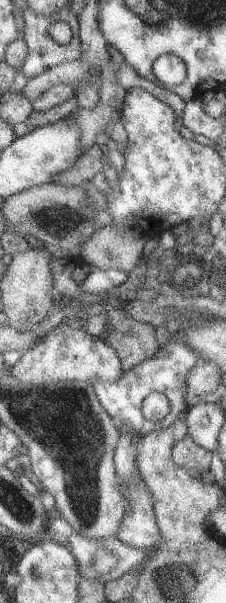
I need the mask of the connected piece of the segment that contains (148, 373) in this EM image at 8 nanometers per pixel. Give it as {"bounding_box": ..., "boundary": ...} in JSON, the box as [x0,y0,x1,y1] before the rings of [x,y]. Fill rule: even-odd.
{"bounding_box":[91,339,199,435],"boundary":[[[171,339],[171,341],[167,341],[165,345],[159,348],[154,357],[141,361],[141,363],[125,372],[122,377],[119,377],[117,381],[103,383],[103,381],[95,379],[91,385],[99,403],[101,403],[101,407],[114,420],[118,429],[123,427],[127,431],[135,431],[139,435],[145,435],[154,430],[169,428],[175,423],[177,415],[186,410],[189,393],[186,391],[185,381],[187,381],[187,375],[189,375],[198,360],[199,353],[195,349],[191,349],[189,345],[185,345],[185,343],[177,341],[177,339]],[[153,392],[165,395],[171,406],[171,411],[167,413],[167,416],[161,421],[155,421],[155,423],[146,420],[142,415],[142,403]]]}

